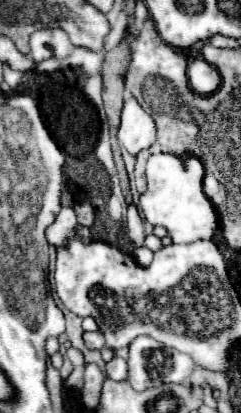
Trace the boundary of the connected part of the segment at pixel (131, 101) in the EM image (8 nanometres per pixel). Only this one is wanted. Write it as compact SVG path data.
M131 96L125 100L125 108L121 114L121 132L119 144L131 156L137 156L141 150L147 150L155 142L155 122L153 118L139 106L139 102Z

